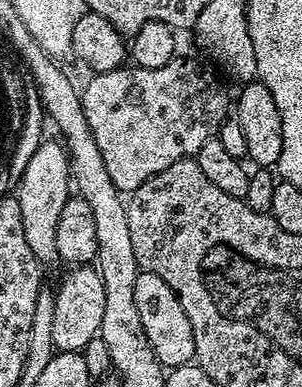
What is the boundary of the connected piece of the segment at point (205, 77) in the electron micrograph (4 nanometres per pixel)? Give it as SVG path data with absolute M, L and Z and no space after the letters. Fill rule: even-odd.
M176 55L174 60L165 62L165 66L157 66L157 70L124 66L117 70L94 73L90 78L92 80L87 85L82 85L81 88L85 122L89 122L89 130L93 130L93 138L97 142L97 150L101 150L101 159L105 162L105 170L109 170L109 178L113 178L113 186L117 186L120 193L123 194L135 192L145 181L153 178L153 174L161 174L161 170L165 170L165 166L173 166L173 162L198 157L201 146L205 146L205 142L213 139L223 121L228 119L229 116L229 100L227 104L227 92L223 89L224 81L218 76L219 81L201 61L194 60L191 56Z

